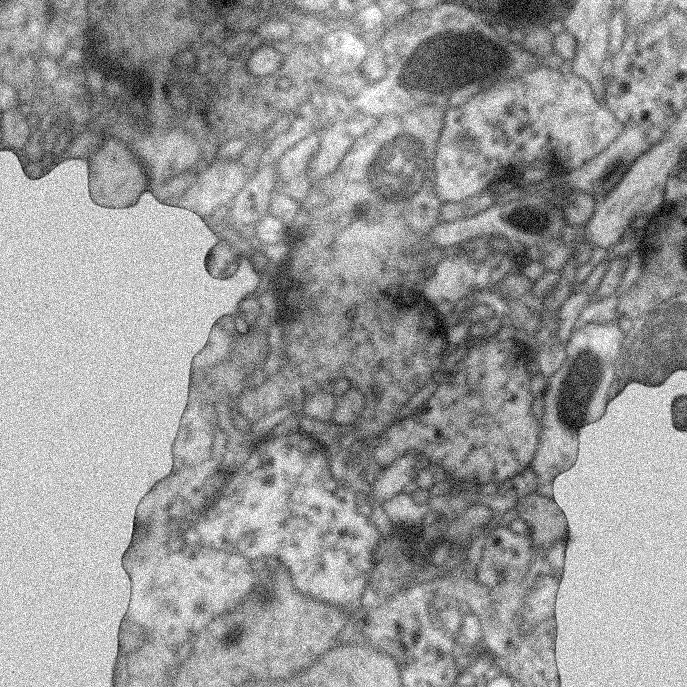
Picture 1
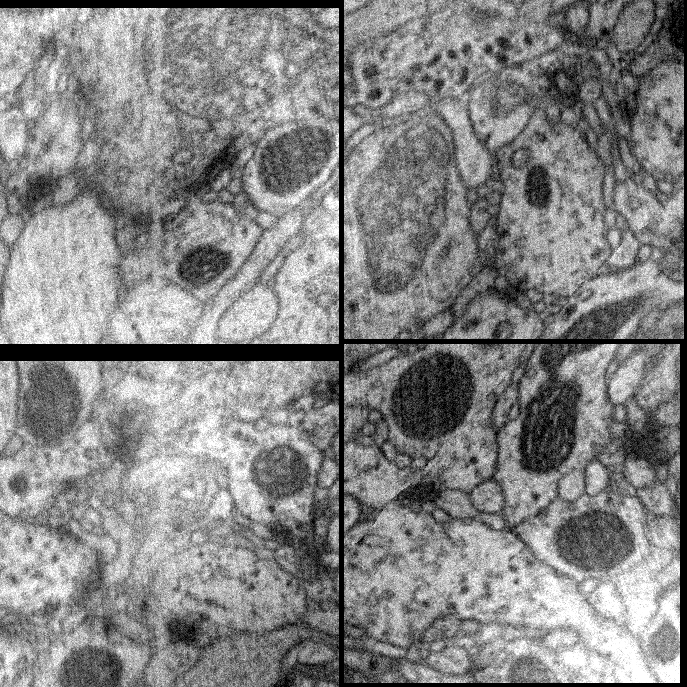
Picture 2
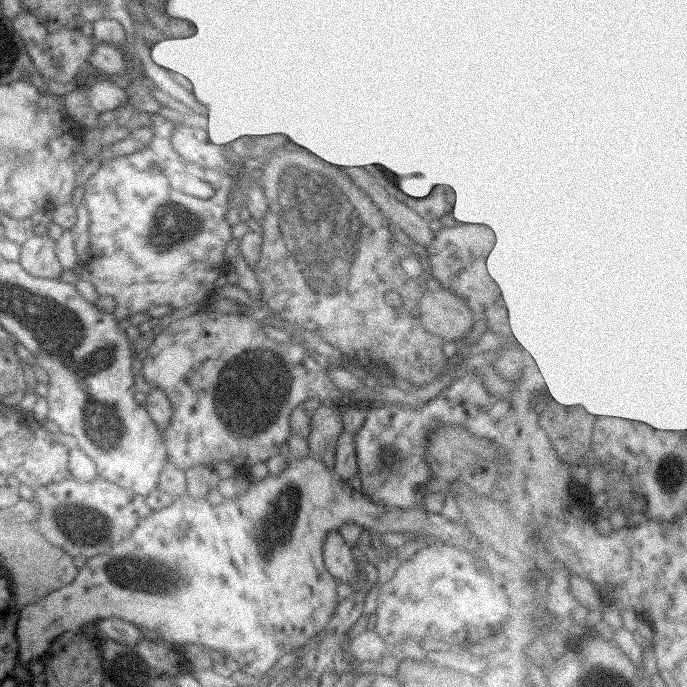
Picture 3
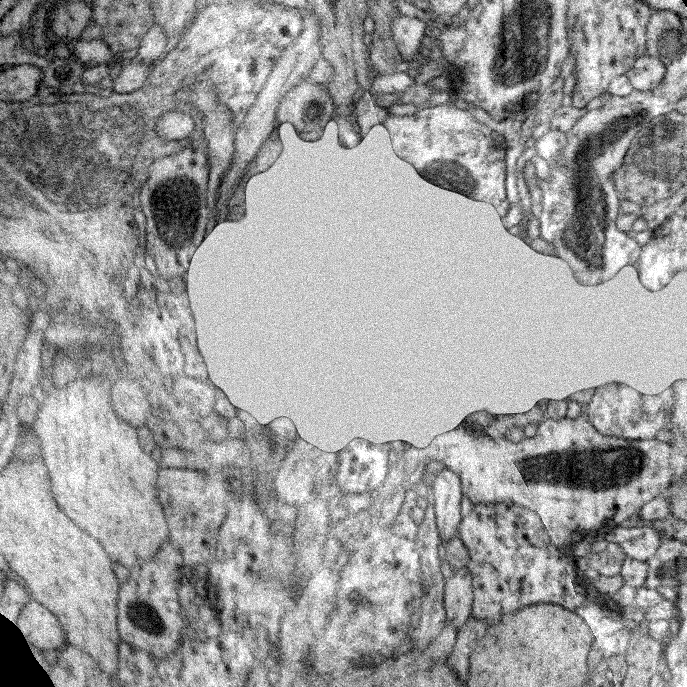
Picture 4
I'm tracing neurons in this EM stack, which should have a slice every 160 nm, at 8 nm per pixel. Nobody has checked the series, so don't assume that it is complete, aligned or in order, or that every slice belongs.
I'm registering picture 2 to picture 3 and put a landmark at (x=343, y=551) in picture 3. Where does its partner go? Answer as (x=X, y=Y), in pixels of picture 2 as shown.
(x=331, y=537)

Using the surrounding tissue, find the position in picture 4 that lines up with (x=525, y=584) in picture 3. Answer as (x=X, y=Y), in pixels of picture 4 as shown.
(x=304, y=641)

